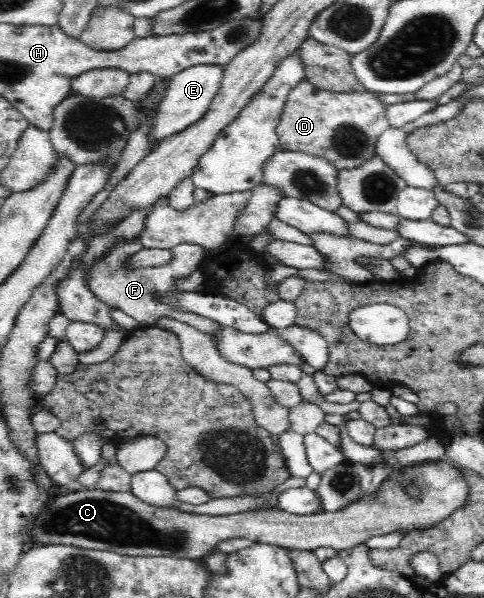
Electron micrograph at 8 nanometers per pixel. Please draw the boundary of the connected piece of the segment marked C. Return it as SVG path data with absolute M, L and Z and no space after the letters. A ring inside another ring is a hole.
M439 460L439 462L423 462L413 464L407 468L401 468L397 474L392 474L379 486L377 496L365 496L343 510L337 512L321 511L315 514L291 514L277 507L270 509L255 509L237 514L211 516L205 514L193 514L180 511L175 507L159 508L151 506L139 500L131 491L113 492L101 489L85 489L55 496L45 504L35 518L26 522L27 536L39 544L49 546L63 544L65 546L77 546L91 550L108 550L129 556L148 557L175 557L175 558L197 558L206 557L217 548L219 542L228 538L248 538L254 543L275 544L287 549L301 549L314 551L320 546L330 546L335 550L345 550L358 544L365 543L372 536L383 536L395 530L402 530L404 536L407 531L413 529L424 529L433 526L447 518L454 510L463 507L468 497L468 486L463 478L461 468L453 466L450 461ZM415 483L421 489L421 496L415 500L406 493L406 488Z

